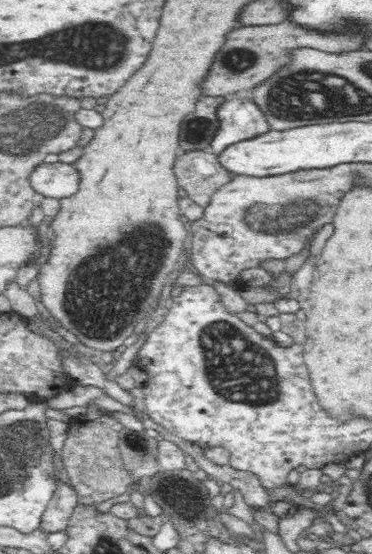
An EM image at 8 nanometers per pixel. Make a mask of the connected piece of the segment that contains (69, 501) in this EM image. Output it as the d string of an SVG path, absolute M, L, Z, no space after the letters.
M58 478L58 488L41 514L39 529L47 535L51 532L66 530L70 515L76 505L78 504L75 490Z

